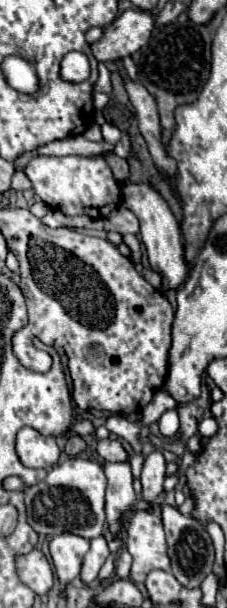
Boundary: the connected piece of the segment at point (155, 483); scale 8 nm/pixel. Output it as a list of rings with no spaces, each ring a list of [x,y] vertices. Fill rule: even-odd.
[[[154,450],[152,454],[146,456],[144,468],[142,468],[142,496],[148,502],[154,502],[154,498],[162,492],[162,484],[166,478],[166,460],[162,452]]]

